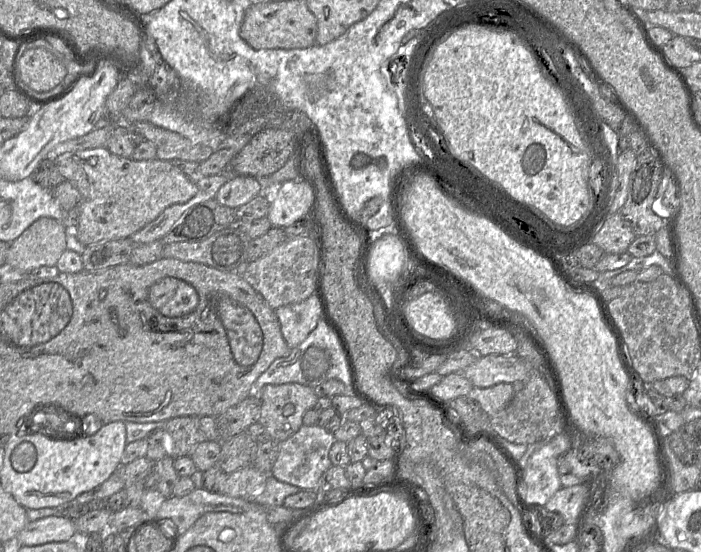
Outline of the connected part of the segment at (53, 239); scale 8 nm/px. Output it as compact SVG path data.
M41 217L10 243L6 263L29 273L42 266L55 266L67 250L68 231L61 221Z

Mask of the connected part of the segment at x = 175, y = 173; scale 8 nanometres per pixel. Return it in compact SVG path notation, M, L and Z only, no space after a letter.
M97 147L65 152L55 159L55 164L65 180L80 192L80 220L74 234L83 246L131 237L154 220L167 207L187 202L197 193L195 180L178 170L171 161L161 159L134 160L110 152L106 147Z

